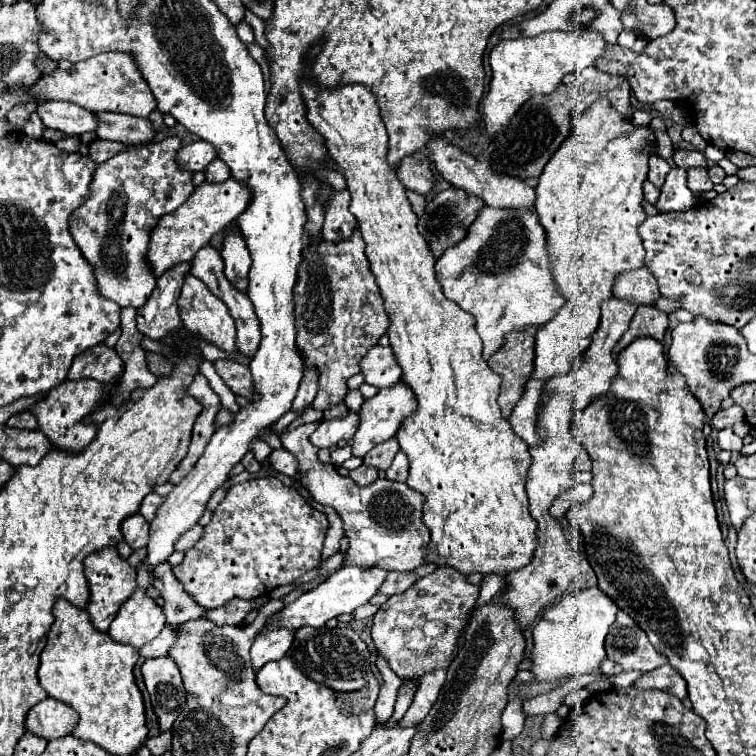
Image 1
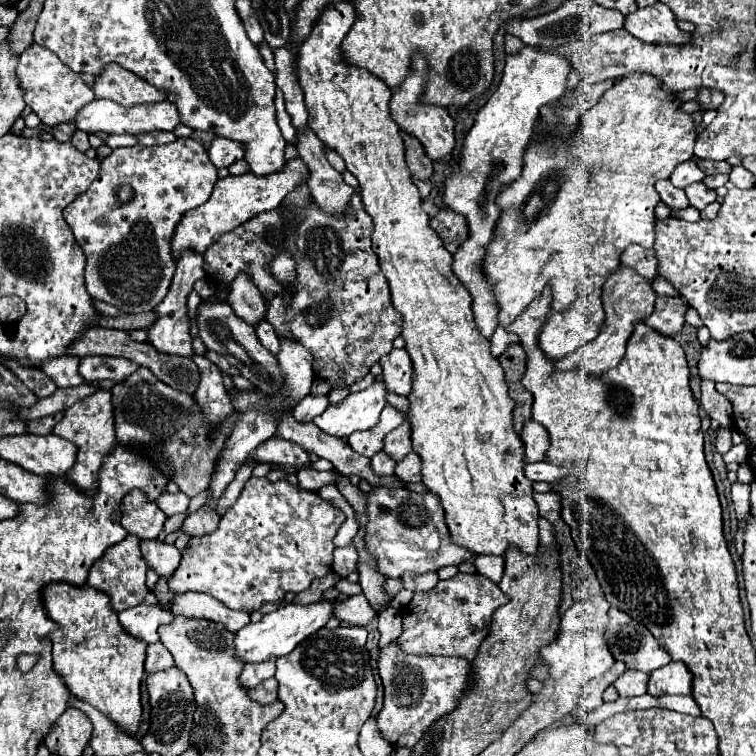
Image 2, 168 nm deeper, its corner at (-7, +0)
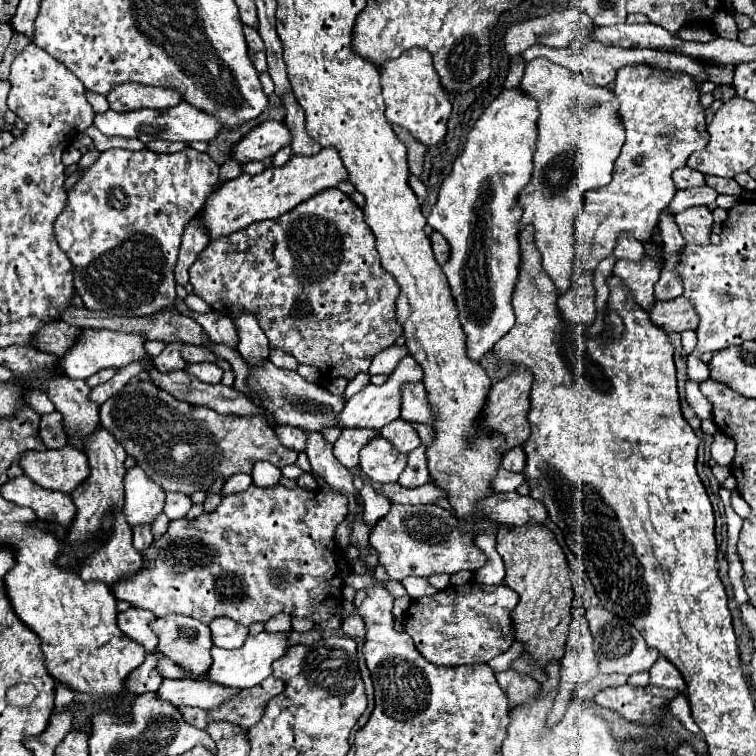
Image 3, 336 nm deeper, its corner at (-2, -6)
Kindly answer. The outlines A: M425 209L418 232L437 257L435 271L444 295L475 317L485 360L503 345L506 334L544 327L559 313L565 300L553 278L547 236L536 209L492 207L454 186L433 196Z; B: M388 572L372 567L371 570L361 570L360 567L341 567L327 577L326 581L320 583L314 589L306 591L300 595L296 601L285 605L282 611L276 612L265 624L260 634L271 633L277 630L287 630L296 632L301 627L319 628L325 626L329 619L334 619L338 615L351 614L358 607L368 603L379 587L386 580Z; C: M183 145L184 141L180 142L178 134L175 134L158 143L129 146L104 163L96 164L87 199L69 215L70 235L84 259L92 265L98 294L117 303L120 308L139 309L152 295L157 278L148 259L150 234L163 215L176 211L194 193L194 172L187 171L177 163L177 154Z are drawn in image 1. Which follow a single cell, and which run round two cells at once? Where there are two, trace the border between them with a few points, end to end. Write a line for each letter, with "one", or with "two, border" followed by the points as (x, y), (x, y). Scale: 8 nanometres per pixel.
A: two, border (483, 204), (465, 235), (437, 258)
B: one
C: one

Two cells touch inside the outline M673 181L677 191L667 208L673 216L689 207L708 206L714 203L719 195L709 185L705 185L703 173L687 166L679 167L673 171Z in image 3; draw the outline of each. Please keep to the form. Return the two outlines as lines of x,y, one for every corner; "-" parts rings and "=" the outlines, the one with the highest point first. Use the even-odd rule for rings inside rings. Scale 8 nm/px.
687,166
679,167
673,171
673,181
677,190
701,187
706,184
703,173
=
709,185
680,189
676,191
672,201
668,204
667,210
675,216
689,207
708,206
716,201
718,195
719,193
715,193
715,190
711,189

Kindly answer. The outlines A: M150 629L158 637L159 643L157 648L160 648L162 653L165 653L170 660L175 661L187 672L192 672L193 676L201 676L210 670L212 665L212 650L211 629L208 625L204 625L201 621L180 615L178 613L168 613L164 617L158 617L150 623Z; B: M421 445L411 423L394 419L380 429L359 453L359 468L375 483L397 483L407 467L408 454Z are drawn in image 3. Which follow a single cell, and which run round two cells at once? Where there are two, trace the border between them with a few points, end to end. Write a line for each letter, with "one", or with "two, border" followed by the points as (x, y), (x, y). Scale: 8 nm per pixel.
A: one
B: two, border (378, 434), (381, 434), (399, 451), (407, 454)

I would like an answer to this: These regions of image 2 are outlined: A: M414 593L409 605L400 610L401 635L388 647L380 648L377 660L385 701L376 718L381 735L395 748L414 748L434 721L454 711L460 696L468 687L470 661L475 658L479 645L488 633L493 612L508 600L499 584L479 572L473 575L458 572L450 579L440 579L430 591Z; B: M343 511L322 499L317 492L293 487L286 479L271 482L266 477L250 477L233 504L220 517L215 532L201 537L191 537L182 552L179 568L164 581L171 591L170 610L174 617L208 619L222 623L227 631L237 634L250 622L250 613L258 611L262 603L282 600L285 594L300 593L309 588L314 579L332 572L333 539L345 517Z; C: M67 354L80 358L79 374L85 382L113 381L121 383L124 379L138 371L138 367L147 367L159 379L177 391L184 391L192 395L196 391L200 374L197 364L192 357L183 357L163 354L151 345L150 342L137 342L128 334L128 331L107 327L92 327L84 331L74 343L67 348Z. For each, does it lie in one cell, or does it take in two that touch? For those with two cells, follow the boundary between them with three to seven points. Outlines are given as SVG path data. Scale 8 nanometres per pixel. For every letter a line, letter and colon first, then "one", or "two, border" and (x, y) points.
A: two, border (396, 641), (398, 648), (402, 652), (409, 654), (456, 656), (469, 661)
B: two, border (171, 595), (185, 591), (202, 592), (210, 594), (232, 609), (249, 613)
C: two, border (80, 358), (88, 354), (122, 356), (134, 360), (140, 365)

